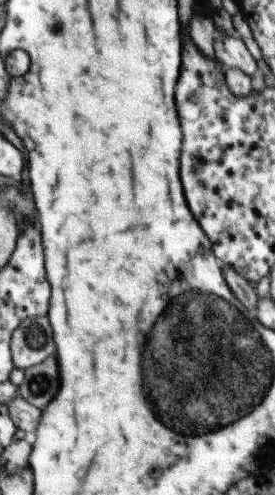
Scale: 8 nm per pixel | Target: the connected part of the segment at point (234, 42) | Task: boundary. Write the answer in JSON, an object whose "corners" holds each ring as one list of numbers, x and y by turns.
{"corners":[[217,31,214,38,215,58,222,64,224,69,234,68,242,70,250,78,257,70,257,62,242,38,230,38,226,33]]}

